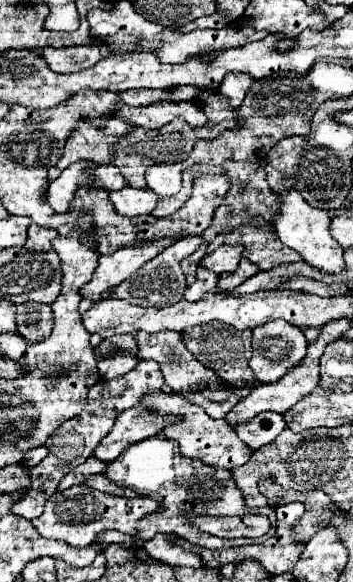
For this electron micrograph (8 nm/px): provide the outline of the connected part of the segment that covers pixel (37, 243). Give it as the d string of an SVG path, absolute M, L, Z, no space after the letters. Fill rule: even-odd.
M30 225L28 229L28 241L26 241L26 249L50 249L50 243L52 239L56 237L58 233L54 229L44 229L40 225Z

